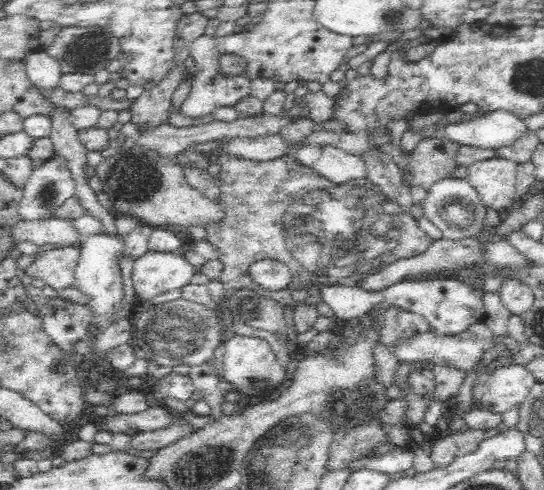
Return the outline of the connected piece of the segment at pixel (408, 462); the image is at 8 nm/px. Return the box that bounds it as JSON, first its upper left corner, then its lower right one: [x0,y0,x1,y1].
[346,447,414,474]

